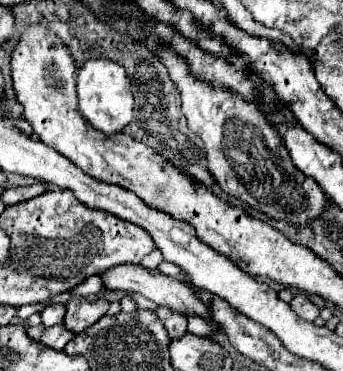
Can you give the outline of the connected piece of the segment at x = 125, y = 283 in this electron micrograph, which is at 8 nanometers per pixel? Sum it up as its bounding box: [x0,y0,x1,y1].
[100,265,212,321]

